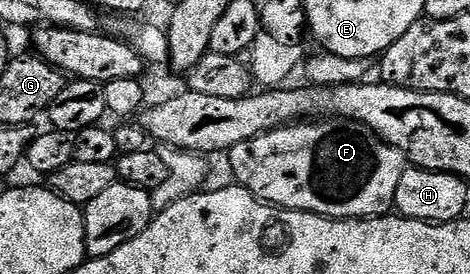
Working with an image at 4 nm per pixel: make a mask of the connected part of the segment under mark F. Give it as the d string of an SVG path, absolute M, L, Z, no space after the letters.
M307 120L297 124L282 126L267 134L256 136L252 140L244 140L228 151L230 170L234 173L233 181L247 190L259 202L268 206L280 206L284 210L302 210L306 214L320 214L324 218L380 218L394 210L396 187L400 184L400 176L408 169L408 163L399 150L392 148L383 138L377 138L367 126L349 120Z

